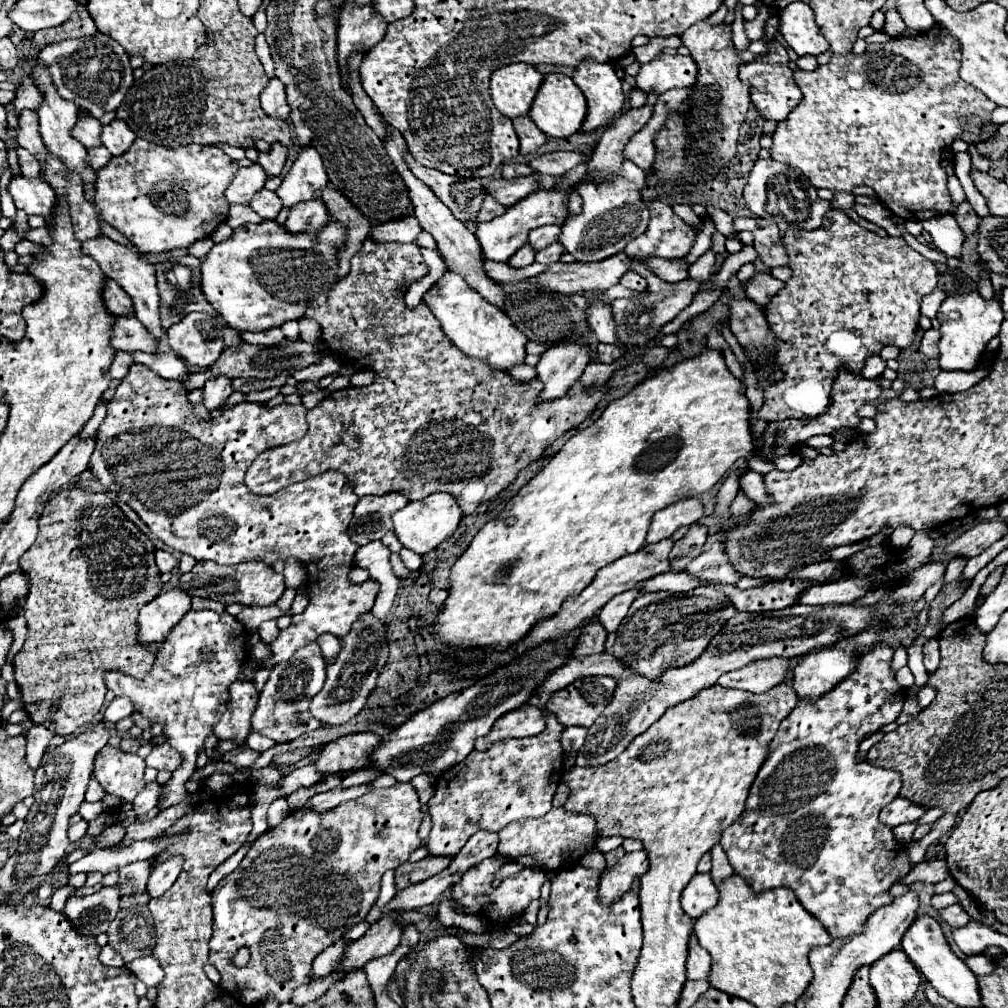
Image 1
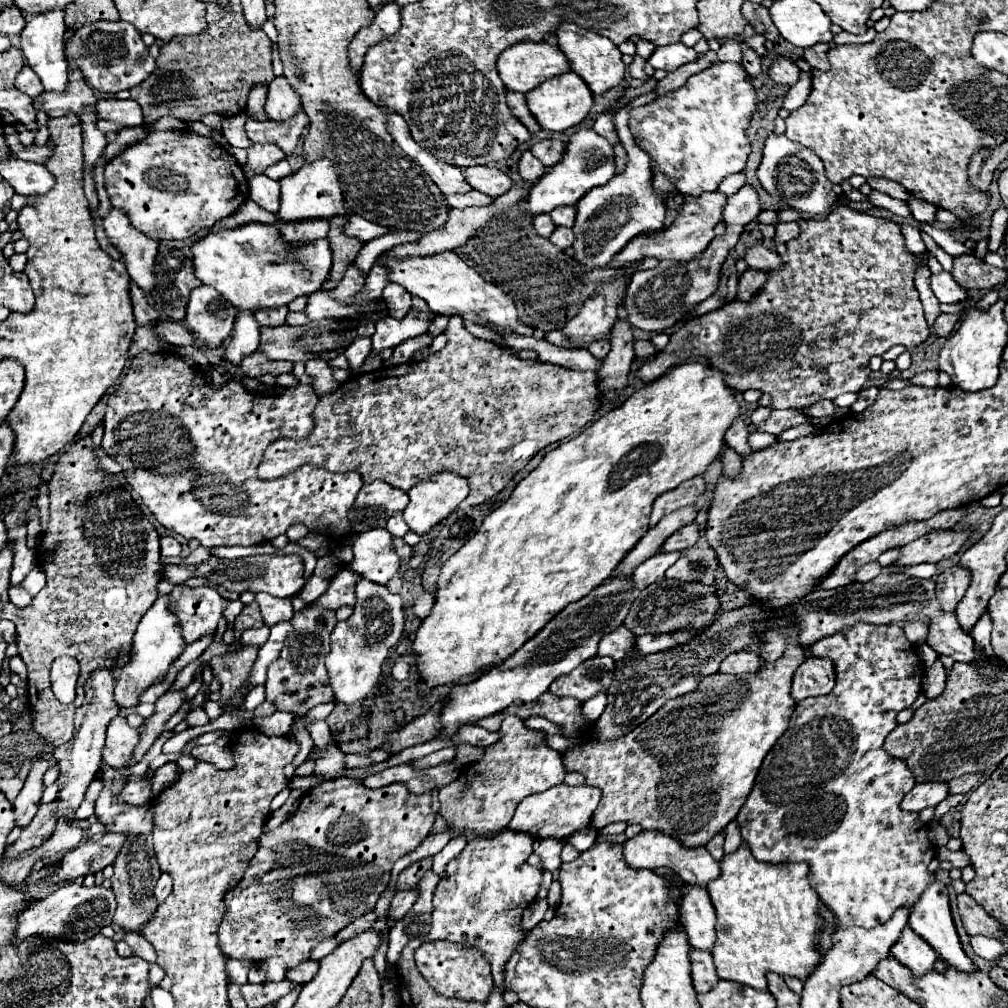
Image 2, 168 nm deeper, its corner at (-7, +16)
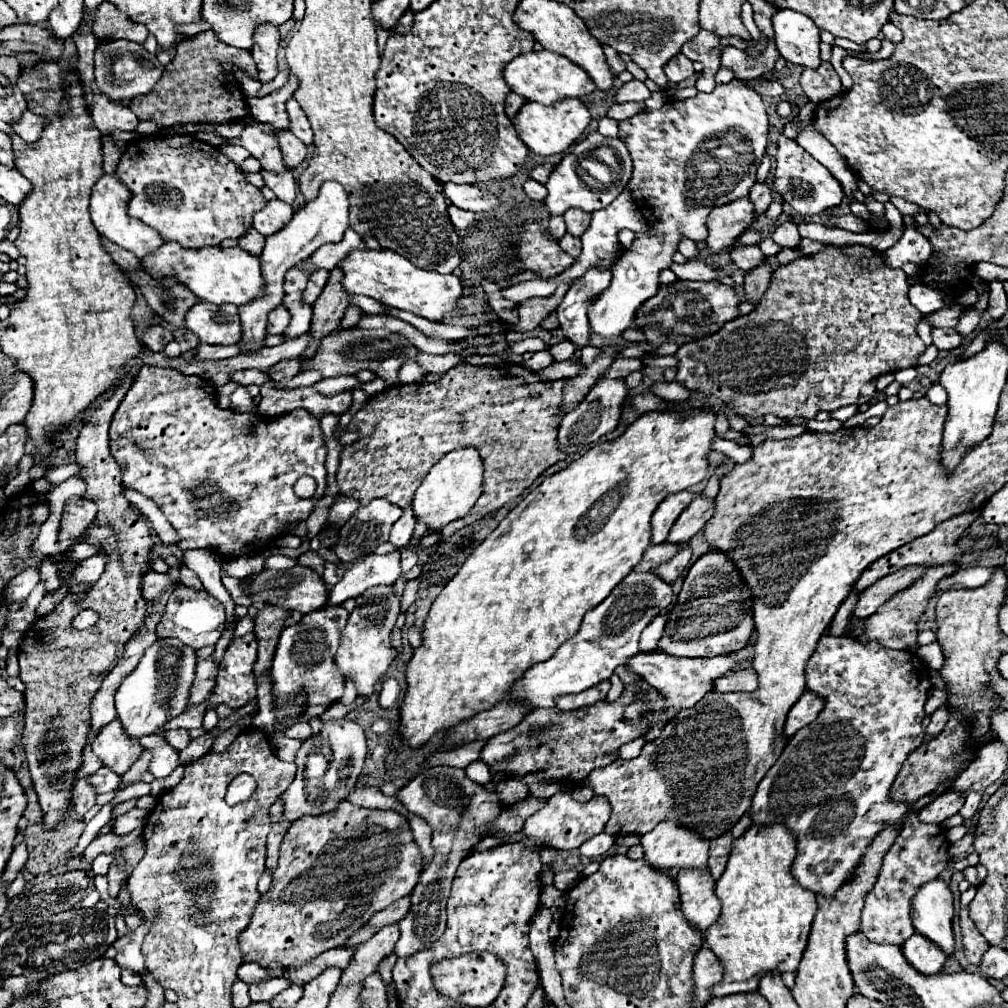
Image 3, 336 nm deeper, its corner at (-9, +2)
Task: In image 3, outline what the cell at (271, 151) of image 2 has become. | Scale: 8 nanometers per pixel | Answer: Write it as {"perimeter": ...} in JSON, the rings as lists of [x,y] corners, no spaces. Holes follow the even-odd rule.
{"perimeter":[[[262,122],[248,124],[240,138],[229,140],[229,144],[244,146],[256,160],[260,160],[264,170],[270,172],[282,172],[286,166],[282,164],[282,152],[278,146],[278,140],[274,134],[270,134],[270,128]]]}

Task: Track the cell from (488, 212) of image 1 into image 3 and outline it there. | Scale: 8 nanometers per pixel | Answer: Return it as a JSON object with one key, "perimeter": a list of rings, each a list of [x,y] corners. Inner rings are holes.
{"perimeter":[[[448,206],[448,216],[450,216],[450,220],[452,220],[456,230],[464,230],[464,228],[468,228],[474,222],[474,214],[472,212],[458,210],[456,206]]]}

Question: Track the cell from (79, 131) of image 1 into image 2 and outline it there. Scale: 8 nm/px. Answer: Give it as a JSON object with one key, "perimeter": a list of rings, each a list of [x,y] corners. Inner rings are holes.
{"perimeter":[[[68,66],[68,78],[70,86],[66,92],[42,92],[38,98],[34,98],[34,108],[44,108],[50,118],[60,118],[66,114],[76,114],[80,116],[84,110],[94,108],[96,110],[96,94],[88,84],[84,82],[80,70],[76,66]]]}

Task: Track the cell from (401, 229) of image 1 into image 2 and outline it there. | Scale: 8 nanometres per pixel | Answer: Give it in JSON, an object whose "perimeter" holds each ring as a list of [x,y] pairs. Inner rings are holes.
{"perimeter":[[[356,214],[350,218],[346,230],[348,230],[350,236],[356,236],[356,238],[360,238],[364,242],[368,242],[372,238],[378,238],[378,236],[384,236],[384,234],[390,232],[390,228],[382,228],[380,224],[372,224],[372,222],[364,220],[362,216],[356,216]]]}

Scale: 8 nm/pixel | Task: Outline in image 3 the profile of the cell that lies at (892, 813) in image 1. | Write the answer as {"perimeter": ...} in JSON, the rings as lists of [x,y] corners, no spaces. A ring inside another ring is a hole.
{"perimeter":[[[948,790],[944,794],[940,794],[934,802],[930,802],[930,806],[922,808],[918,812],[918,818],[920,818],[920,822],[936,822],[936,824],[940,824],[946,818],[958,814],[962,806],[964,806],[964,796],[956,794],[954,790]]]}

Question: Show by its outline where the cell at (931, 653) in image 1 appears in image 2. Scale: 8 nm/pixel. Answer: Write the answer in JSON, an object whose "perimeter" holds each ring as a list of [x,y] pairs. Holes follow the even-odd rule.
{"perimeter":[[[936,658],[936,662],[930,668],[926,668],[922,690],[928,698],[936,698],[944,690],[944,684],[946,684],[946,670],[942,666],[942,660]]]}

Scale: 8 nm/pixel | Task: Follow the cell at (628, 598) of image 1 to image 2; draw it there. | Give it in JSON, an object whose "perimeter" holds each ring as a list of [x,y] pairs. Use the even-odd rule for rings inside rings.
{"perimeter":[[[660,552],[658,556],[652,556],[648,562],[642,562],[636,570],[634,570],[634,584],[636,584],[636,590],[642,590],[644,586],[664,578],[666,570],[680,558],[678,552],[670,552],[670,554],[664,554]]]}

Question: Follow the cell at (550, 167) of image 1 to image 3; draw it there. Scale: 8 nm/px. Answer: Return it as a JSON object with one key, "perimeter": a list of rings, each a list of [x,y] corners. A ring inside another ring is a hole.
{"perimeter":[[[546,162],[546,164],[540,164],[540,166],[536,166],[536,168],[530,172],[530,178],[536,180],[536,182],[540,182],[540,184],[546,184],[552,168],[554,168],[554,166],[548,164],[548,162]]]}

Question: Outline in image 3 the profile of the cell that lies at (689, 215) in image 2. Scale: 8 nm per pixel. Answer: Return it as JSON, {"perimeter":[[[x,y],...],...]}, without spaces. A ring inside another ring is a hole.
{"perimeter":[[[748,196],[738,198],[736,202],[712,208],[708,216],[708,240],[706,246],[710,252],[718,252],[736,242],[736,238],[746,232],[756,220],[754,204]]]}

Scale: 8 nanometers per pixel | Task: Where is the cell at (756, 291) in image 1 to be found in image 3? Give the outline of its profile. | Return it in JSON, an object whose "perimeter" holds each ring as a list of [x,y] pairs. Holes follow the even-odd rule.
{"perimeter":[[[736,244],[730,248],[730,258],[744,272],[748,272],[764,262],[764,254],[758,246],[742,246],[742,244]]]}

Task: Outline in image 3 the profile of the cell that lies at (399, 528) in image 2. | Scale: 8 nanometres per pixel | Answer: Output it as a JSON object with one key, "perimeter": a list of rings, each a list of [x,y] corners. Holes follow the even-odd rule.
{"perimeter":[[[408,506],[408,508],[404,508],[402,518],[392,526],[392,532],[390,532],[390,542],[398,550],[402,550],[404,546],[408,546],[408,542],[412,538],[412,532],[414,532],[414,524],[416,524],[414,510],[412,510],[412,506]]]}

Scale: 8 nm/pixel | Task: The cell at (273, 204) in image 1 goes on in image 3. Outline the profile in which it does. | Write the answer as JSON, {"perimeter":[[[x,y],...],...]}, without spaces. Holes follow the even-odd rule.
{"perimeter":[[[270,200],[260,212],[254,214],[254,228],[262,234],[262,236],[272,236],[278,230],[282,230],[290,218],[294,216],[292,206],[288,206],[282,200]]]}

